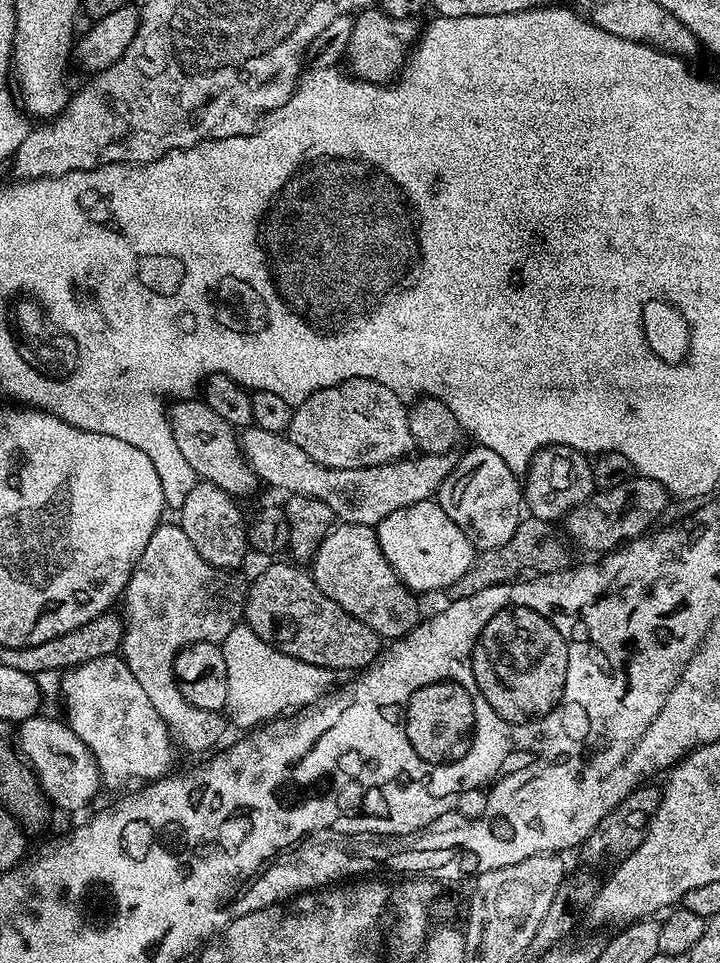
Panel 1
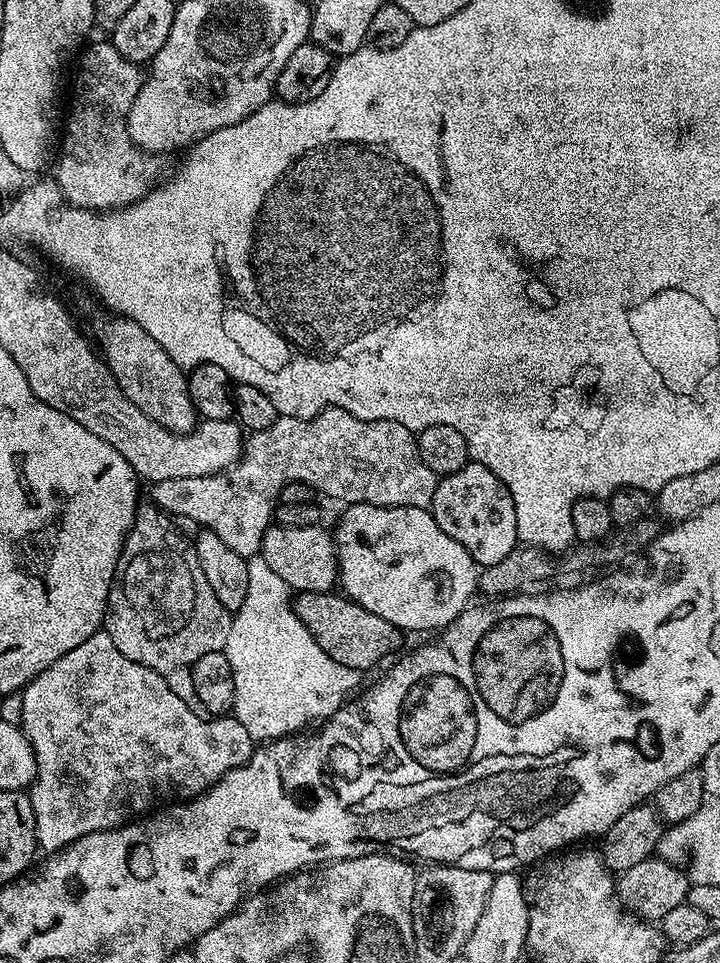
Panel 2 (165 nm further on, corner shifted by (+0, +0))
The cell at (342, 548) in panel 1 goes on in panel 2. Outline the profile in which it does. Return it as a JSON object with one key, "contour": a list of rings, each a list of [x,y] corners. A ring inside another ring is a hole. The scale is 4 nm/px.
{"contour":[[[273,523],[262,538],[260,555],[266,566],[286,582],[289,589],[301,592],[331,592],[337,587],[336,541],[333,533],[320,524],[282,526]]]}

